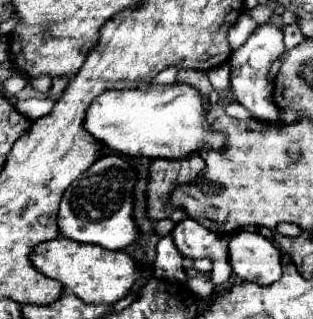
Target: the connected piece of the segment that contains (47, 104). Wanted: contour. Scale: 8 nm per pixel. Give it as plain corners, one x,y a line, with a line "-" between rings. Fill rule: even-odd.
61,95
49,97
49,99
27,99
27,101
19,101
19,103
17,103
17,109
19,109
25,117
29,117
31,121
35,121
35,119
39,119
39,117
45,117
45,115
53,109
53,105
57,103
59,97
61,97

